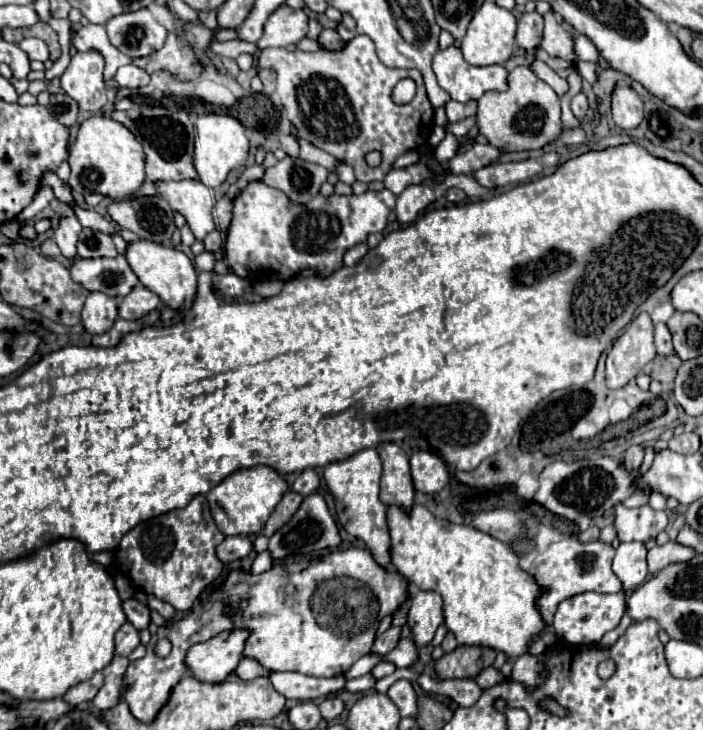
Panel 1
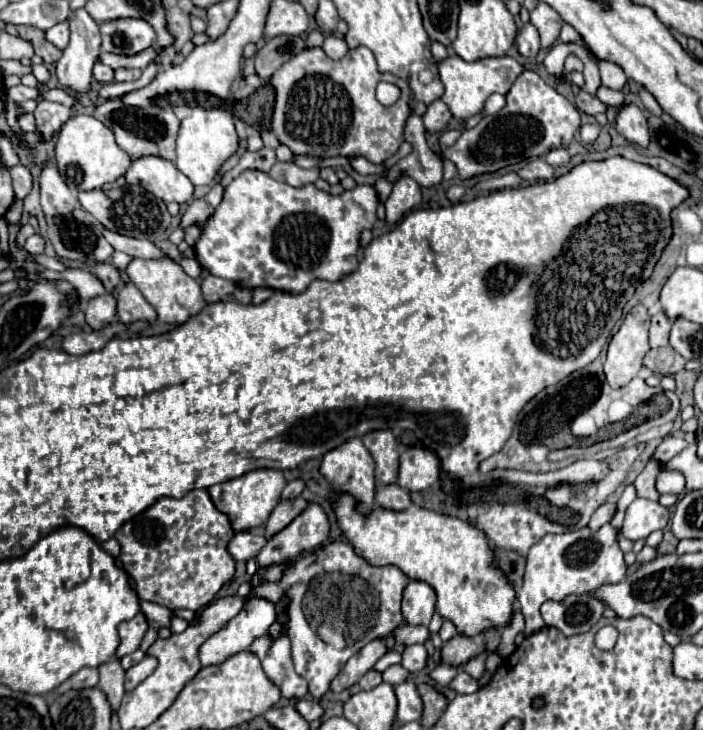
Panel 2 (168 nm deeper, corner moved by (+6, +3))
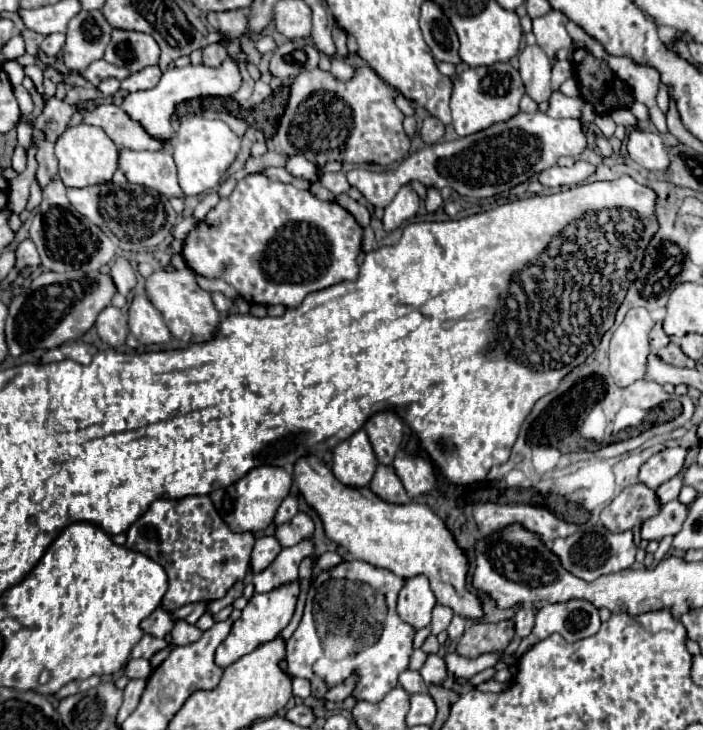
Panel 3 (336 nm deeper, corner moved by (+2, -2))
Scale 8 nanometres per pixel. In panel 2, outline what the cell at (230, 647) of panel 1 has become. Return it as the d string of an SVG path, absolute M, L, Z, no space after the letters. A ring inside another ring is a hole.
M259 598L249 600L235 618L199 646L201 666L223 664L233 654L247 650L255 638L267 634L275 618L277 614L271 602Z

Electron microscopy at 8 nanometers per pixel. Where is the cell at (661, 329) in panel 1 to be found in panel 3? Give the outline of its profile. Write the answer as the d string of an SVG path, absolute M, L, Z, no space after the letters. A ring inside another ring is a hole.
M657 323L657 325L653 327L653 331L651 331L651 335L649 335L649 341L651 341L651 347L653 347L653 349L661 349L661 347L665 347L665 345L669 343L669 337L665 335L661 323Z

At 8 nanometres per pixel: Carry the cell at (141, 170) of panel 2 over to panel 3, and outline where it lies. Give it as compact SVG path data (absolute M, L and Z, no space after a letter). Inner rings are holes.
M119 147L119 171L131 183L155 189L167 197L183 197L169 151L131 151Z

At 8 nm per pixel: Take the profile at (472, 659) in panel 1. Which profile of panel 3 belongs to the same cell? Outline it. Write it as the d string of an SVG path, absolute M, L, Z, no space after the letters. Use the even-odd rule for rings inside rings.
M511 619L499 623L473 623L457 643L457 653L463 657L479 657L483 653L503 651L515 637Z

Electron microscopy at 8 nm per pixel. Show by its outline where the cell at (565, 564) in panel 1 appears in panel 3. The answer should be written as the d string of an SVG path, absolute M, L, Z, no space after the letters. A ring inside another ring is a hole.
M595 525L589 531L577 531L577 533L569 535L569 537L557 539L553 543L553 553L561 559L561 565L567 571L577 575L579 579L595 581L601 575L609 575L609 573L629 569L633 565L633 561L635 561L637 547L633 543L633 533L631 531L611 533L603 525Z

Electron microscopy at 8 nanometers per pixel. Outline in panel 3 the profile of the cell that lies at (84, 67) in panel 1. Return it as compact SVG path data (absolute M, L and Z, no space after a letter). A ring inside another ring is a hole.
M79 11L67 27L67 41L63 47L65 65L73 71L83 71L91 61L101 59L111 41L113 27L101 11Z

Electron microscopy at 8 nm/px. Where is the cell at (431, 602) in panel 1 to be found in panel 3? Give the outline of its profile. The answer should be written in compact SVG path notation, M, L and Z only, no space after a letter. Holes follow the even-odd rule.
M423 575L405 579L397 597L397 613L403 621L415 629L423 629L431 623L431 611L435 607L435 595L429 581Z

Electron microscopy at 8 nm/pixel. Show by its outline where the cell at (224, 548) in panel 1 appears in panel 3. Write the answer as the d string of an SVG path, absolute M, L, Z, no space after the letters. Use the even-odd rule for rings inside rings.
M275 537L257 539L255 547L253 547L253 553L251 553L251 571L259 573L259 571L267 569L279 553L281 553L281 545Z

